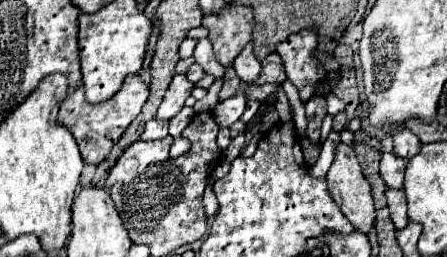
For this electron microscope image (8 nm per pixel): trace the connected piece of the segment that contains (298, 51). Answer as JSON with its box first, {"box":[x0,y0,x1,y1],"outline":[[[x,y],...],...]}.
{"box":[277,31,325,103],"outline":[[[301,31],[289,35],[277,47],[277,53],[281,55],[285,65],[287,79],[299,89],[303,103],[313,95],[315,83],[325,77],[325,71],[319,69],[317,59],[311,55],[315,47],[317,47],[315,31]]]}

